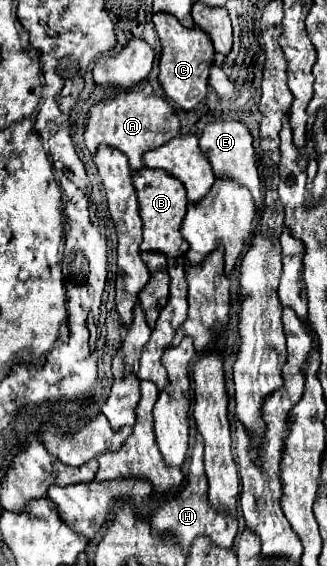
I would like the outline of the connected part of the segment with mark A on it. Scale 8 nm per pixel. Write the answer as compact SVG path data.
M139 90L119 92L113 100L97 104L89 110L89 122L85 128L85 144L91 154L97 152L99 144L105 142L111 148L121 150L129 158L131 170L145 168L143 154L167 144L171 138L179 136L179 118L165 98L149 96L145 98Z

